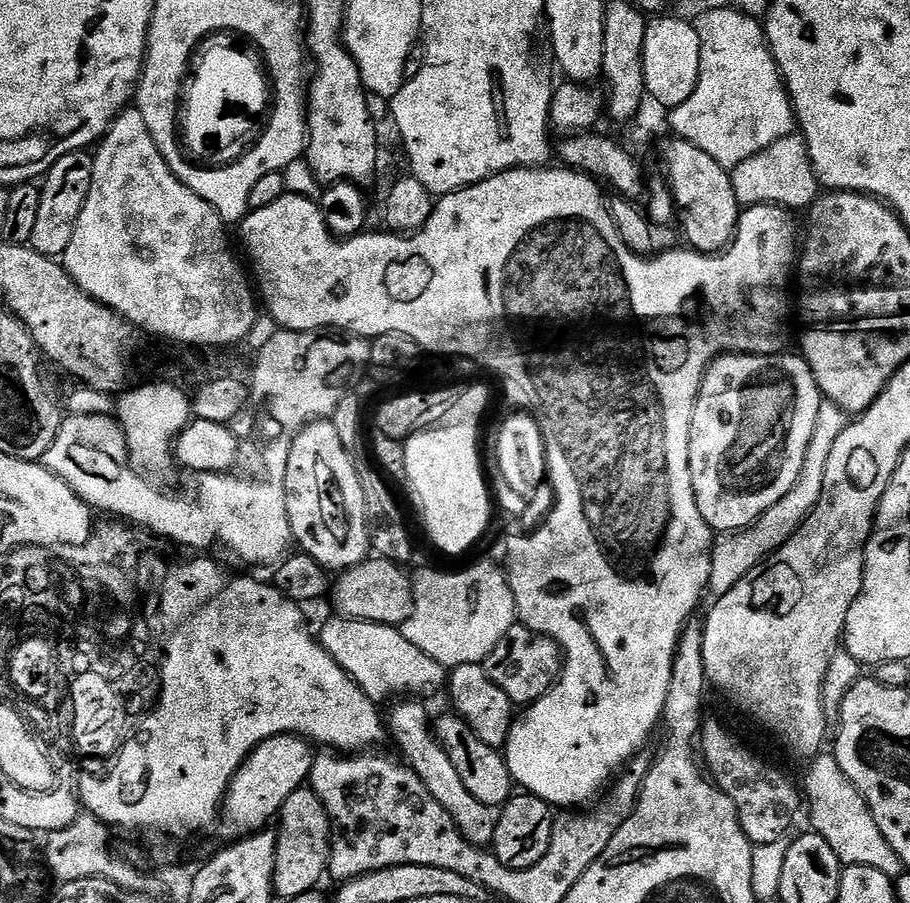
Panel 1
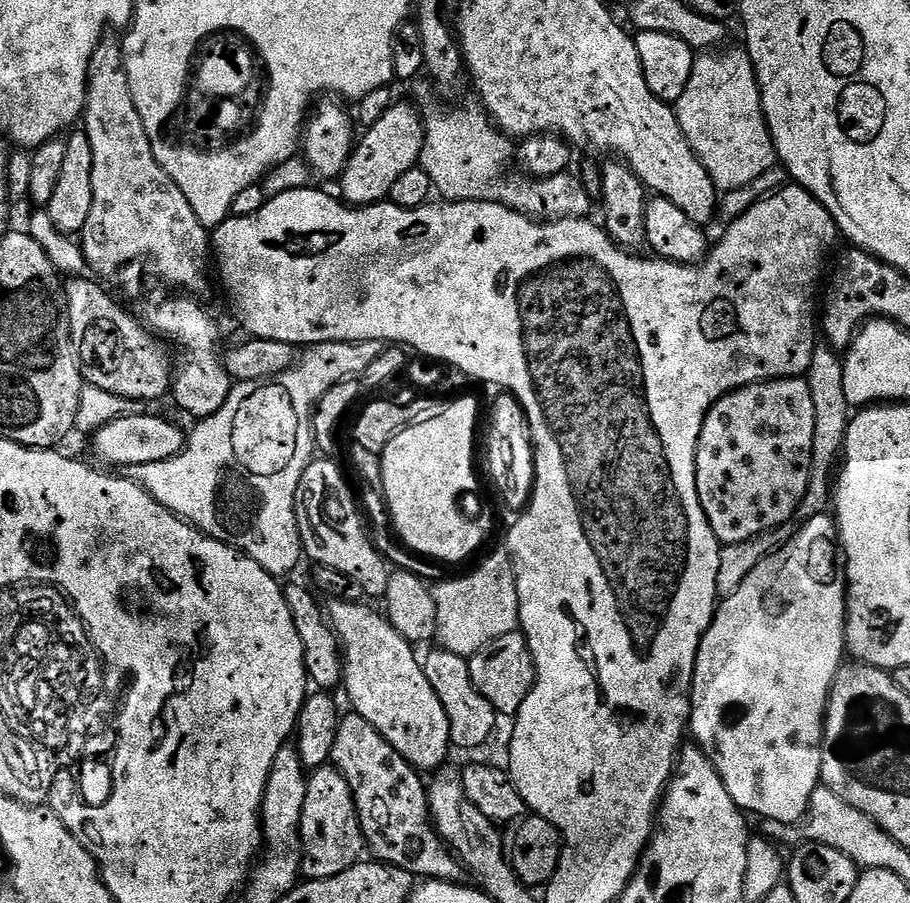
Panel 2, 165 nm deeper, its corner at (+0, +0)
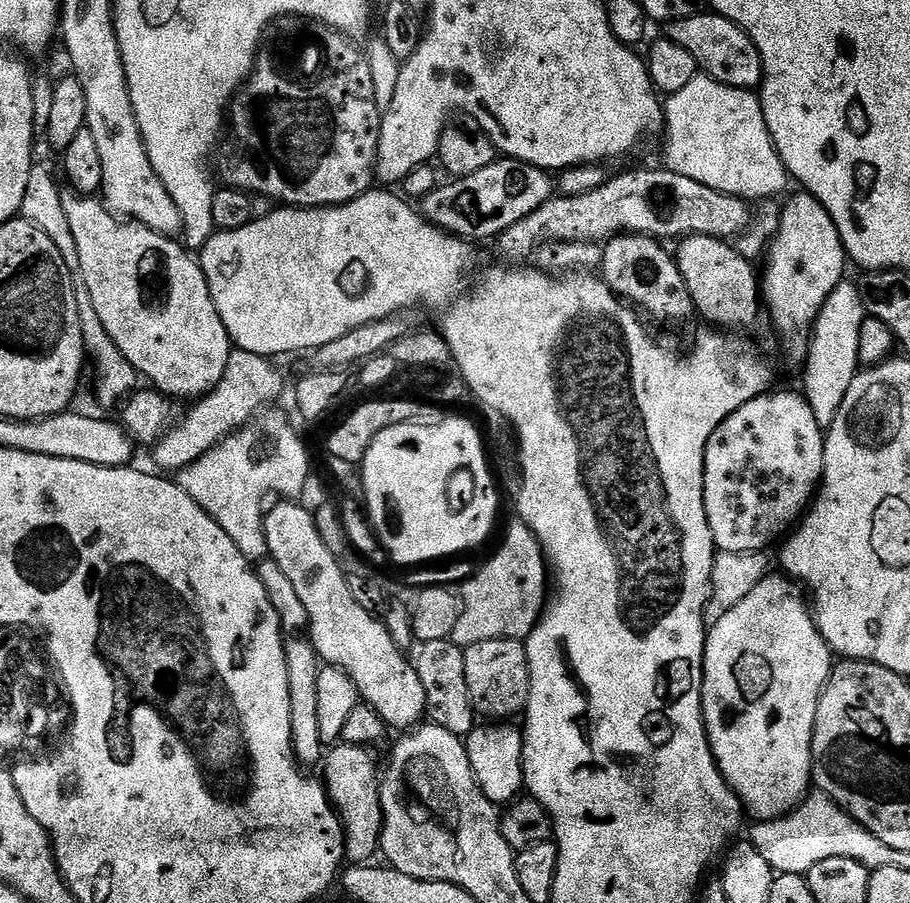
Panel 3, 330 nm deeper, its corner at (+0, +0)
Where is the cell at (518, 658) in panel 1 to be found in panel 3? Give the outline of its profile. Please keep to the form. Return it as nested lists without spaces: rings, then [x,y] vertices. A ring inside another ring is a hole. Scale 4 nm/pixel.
[[[487,640],[486,642],[478,642],[477,644],[471,644],[468,648],[464,649],[464,657],[466,658],[466,690],[470,690],[470,702],[472,703],[472,708],[475,710],[477,717],[480,718],[491,718],[493,721],[496,722],[504,722],[507,721],[509,718],[514,718],[510,716],[516,716],[519,717],[521,713],[525,711],[528,707],[528,687],[530,686],[530,674],[528,673],[528,649],[526,647],[524,640]]]

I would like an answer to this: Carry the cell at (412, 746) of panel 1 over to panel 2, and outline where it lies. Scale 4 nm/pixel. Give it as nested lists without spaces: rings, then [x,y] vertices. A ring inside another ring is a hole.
[[[336,598],[329,604],[332,605],[327,605],[326,616],[342,649],[342,688],[348,691],[351,711],[366,718],[366,722],[370,722],[370,726],[374,726],[374,730],[378,730],[378,734],[382,734],[382,738],[386,738],[386,742],[390,742],[390,746],[421,773],[432,774],[445,767],[452,748],[450,718],[446,718],[446,710],[442,710],[434,686],[426,679],[421,657],[416,657],[412,649],[415,648],[413,641],[407,640],[383,611],[375,612],[367,608],[367,603]]]

